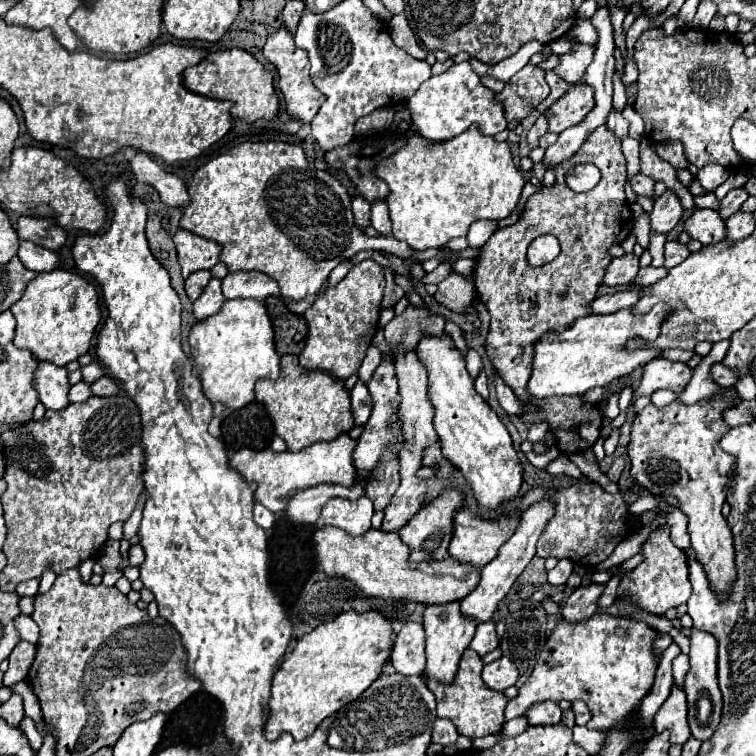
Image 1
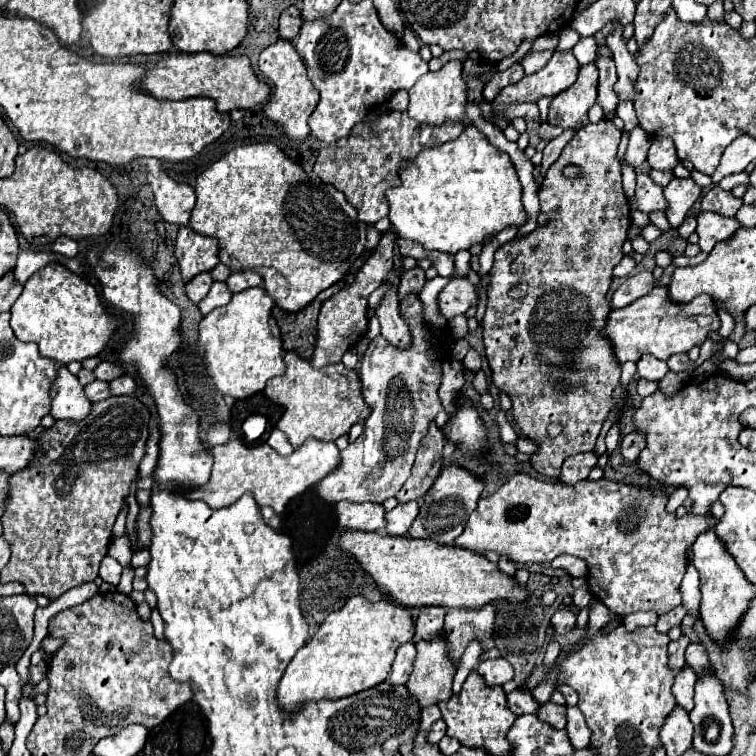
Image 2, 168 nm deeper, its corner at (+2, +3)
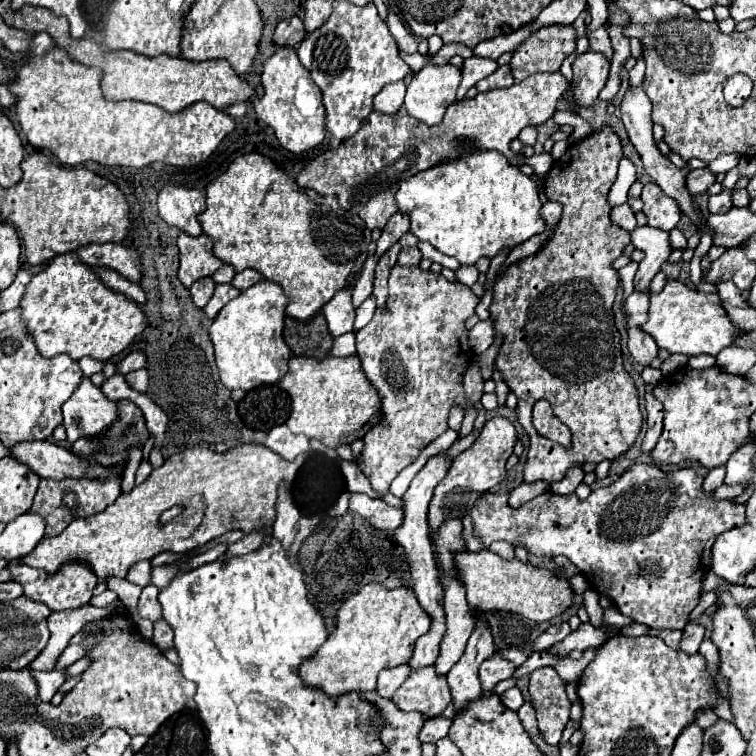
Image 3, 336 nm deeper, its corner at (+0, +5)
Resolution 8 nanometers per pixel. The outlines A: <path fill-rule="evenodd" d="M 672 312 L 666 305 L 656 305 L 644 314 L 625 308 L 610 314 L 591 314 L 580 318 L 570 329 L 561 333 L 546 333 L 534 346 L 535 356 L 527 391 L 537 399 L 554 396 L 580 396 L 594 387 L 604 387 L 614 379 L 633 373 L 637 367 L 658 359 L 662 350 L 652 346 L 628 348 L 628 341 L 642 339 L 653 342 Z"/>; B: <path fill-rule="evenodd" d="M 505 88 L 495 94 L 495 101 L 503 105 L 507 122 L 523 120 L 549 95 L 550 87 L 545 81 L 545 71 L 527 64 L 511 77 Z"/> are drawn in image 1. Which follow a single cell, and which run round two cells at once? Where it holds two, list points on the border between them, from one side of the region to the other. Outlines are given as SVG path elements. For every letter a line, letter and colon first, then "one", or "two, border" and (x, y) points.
A: one
B: one

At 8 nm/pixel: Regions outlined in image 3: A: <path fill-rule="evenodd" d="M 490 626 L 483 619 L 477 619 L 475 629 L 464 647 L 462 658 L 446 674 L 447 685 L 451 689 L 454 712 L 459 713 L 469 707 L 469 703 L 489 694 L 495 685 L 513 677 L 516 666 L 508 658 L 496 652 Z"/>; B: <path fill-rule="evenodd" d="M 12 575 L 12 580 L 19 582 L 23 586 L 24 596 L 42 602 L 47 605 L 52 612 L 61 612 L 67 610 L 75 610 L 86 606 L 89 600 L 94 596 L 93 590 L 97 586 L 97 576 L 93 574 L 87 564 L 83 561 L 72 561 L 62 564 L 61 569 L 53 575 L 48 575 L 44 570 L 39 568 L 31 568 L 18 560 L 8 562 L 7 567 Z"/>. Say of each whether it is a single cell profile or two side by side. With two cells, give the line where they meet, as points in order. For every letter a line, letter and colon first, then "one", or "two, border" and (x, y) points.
A: two, border (496, 653), (489, 656), (477, 670), (480, 686), (485, 693)
B: one

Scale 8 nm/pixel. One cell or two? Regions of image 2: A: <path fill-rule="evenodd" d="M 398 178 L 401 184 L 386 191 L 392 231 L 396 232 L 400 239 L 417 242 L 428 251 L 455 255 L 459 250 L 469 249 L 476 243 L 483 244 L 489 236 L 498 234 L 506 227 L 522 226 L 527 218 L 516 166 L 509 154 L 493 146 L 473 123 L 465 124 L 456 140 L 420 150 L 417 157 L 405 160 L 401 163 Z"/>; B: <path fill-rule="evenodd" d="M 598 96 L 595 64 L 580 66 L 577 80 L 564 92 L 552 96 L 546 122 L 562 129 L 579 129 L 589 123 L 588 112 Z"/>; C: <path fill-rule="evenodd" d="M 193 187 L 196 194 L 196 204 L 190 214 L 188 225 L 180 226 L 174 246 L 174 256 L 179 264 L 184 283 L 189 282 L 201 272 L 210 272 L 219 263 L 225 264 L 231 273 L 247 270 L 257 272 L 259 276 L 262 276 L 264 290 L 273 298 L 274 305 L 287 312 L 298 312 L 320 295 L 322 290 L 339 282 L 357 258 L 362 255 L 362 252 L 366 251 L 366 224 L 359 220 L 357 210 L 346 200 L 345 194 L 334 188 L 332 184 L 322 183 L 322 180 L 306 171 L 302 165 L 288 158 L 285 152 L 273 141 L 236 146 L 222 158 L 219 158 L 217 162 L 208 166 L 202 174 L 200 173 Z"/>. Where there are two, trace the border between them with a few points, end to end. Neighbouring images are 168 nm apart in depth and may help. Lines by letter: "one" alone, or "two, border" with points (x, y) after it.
A: one
B: one
C: two, border (188, 224), (199, 233), (211, 235), (218, 242), (218, 259), (220, 262)

